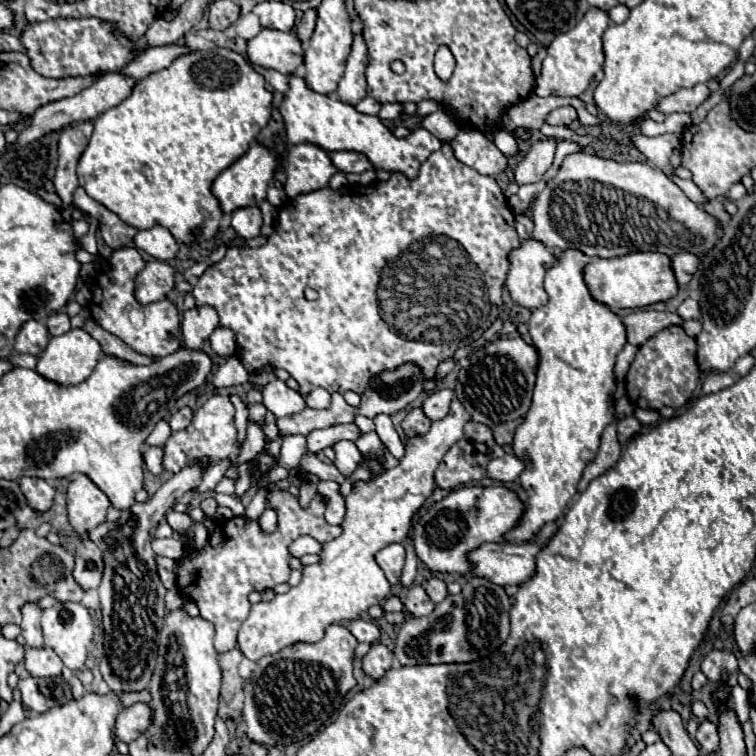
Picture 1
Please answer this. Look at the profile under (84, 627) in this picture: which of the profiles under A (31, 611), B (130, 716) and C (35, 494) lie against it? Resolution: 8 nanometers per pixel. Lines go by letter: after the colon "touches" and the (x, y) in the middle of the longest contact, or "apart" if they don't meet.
A: touches (41, 629)
B: apart
C: apart

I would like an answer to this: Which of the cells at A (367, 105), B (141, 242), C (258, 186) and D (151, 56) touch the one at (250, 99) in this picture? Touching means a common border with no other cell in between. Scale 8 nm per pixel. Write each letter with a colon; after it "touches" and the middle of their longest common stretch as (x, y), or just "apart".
A: apart
B: touches (164, 227)
C: touches (219, 173)
D: touches (165, 67)

